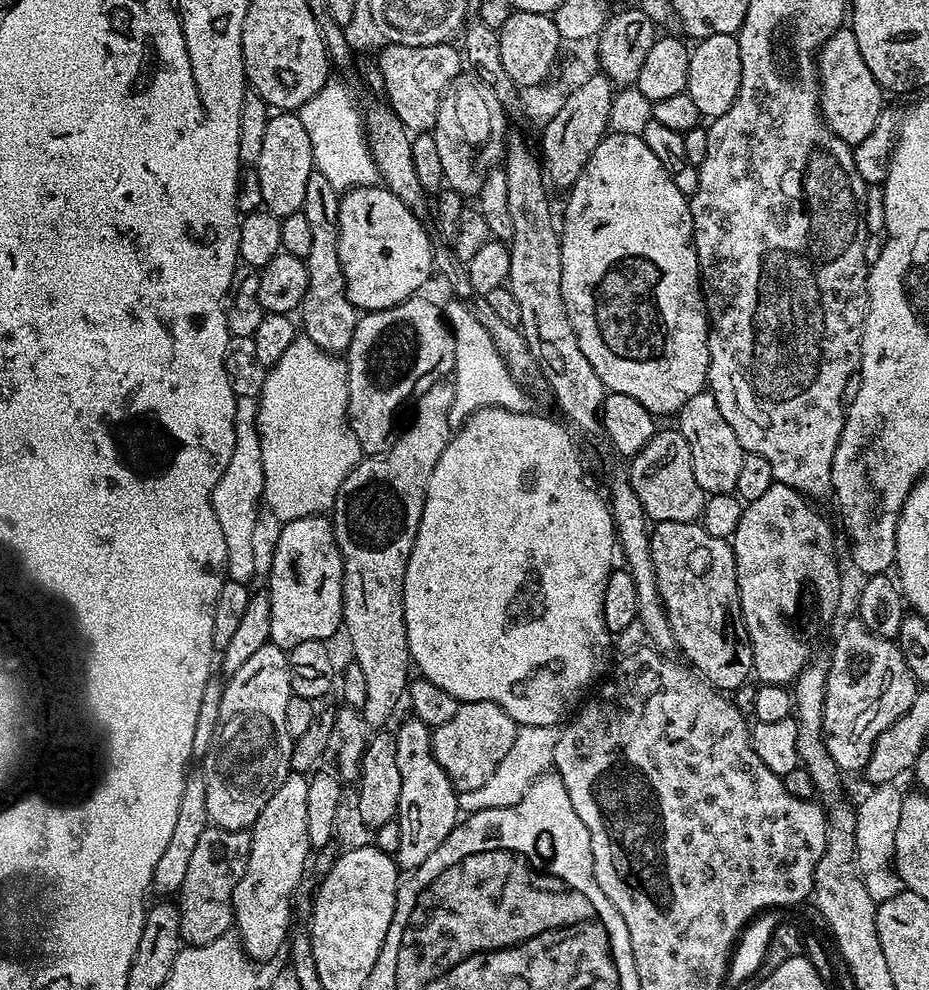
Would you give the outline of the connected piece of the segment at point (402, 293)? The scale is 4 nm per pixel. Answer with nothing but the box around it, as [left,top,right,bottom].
[338,186,434,313]

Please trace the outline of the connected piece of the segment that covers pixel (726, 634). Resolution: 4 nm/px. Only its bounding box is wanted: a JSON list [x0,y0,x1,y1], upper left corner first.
[651,522,753,694]

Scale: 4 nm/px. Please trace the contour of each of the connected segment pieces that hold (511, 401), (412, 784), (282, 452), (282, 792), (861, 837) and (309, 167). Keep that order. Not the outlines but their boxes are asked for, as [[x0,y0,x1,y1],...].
[[442,298,529,429],[394,718,461,870],[257,336,363,520],[232,774,310,962],[855,783,905,902],[254,110,314,218]]

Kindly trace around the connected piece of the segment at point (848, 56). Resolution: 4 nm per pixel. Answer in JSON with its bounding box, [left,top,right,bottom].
[818,27,886,146]

